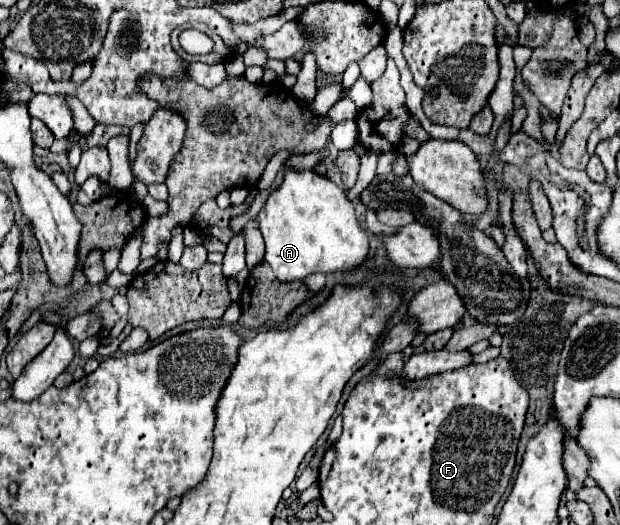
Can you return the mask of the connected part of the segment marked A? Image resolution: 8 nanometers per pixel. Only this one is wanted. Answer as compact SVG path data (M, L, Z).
M287 171L283 185L269 195L265 207L259 213L259 229L265 239L265 261L271 265L275 277L281 283L303 281L311 273L333 273L343 271L349 273L359 269L367 261L369 253L369 237L361 229L353 203L345 197L343 189L335 185L327 177L319 177L311 171Z

